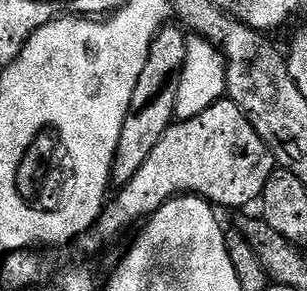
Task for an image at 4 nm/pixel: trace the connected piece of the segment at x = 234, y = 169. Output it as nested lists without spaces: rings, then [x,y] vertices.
[[[220,101],[192,120],[170,125],[168,132],[160,136],[160,144],[144,160],[140,172],[117,191],[115,198],[113,195],[107,201],[98,221],[82,235],[80,245],[94,254],[98,246],[120,237],[129,226],[137,227],[164,203],[179,196],[204,198],[218,208],[257,203],[275,169],[272,152],[260,140],[244,112],[240,112],[235,102]]]

